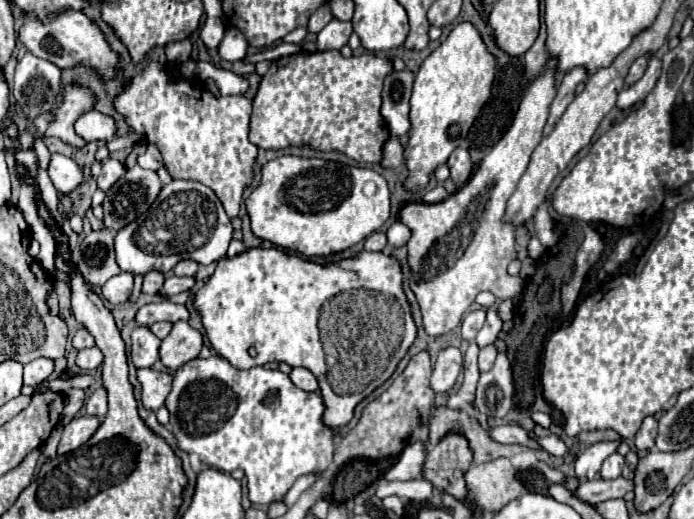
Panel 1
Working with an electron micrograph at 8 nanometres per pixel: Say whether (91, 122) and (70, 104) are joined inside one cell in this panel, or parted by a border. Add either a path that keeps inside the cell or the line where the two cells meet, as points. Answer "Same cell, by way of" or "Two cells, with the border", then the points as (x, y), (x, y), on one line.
Two cells, with the border (91, 144), (89, 141), (86, 141), (79, 133), (76, 133), (75, 124), (81, 116), (84, 116), (86, 113), (95, 111)

